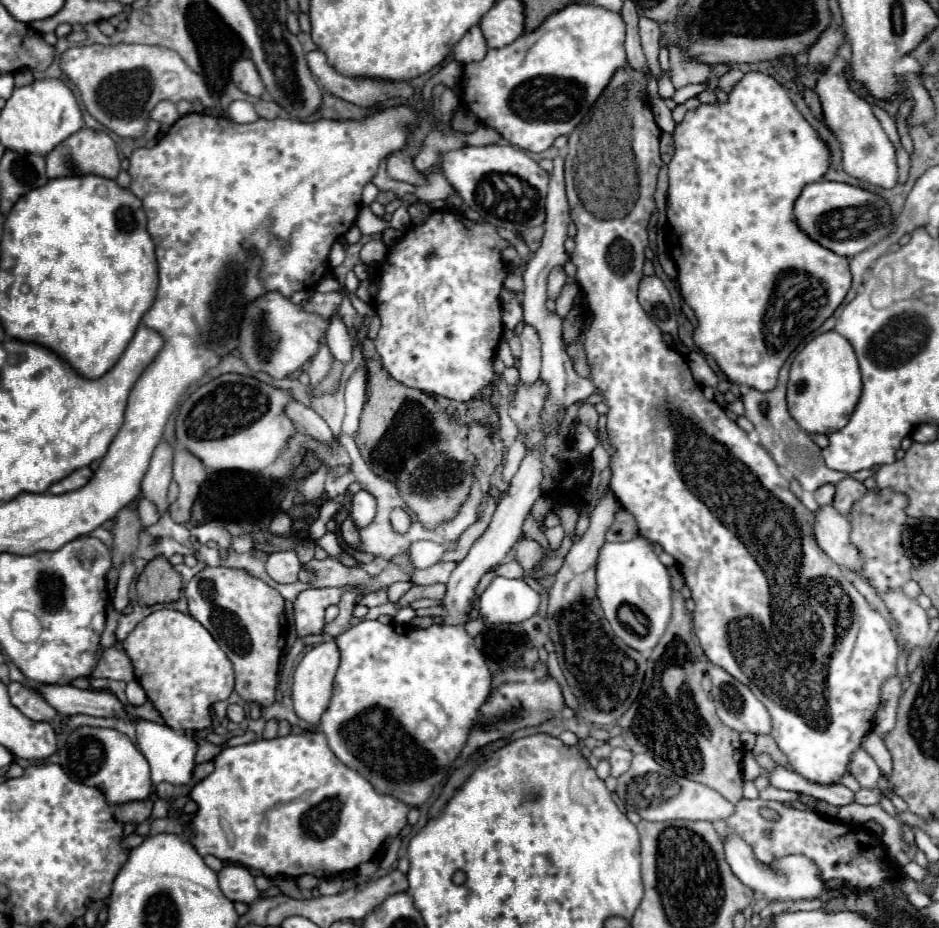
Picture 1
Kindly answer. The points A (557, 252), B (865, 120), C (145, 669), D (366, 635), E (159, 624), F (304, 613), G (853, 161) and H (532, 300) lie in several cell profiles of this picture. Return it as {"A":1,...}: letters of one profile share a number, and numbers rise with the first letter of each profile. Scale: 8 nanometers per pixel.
{"A":1,"B":2,"C":3,"D":4,"E":3,"F":5,"G":2,"H":1}

